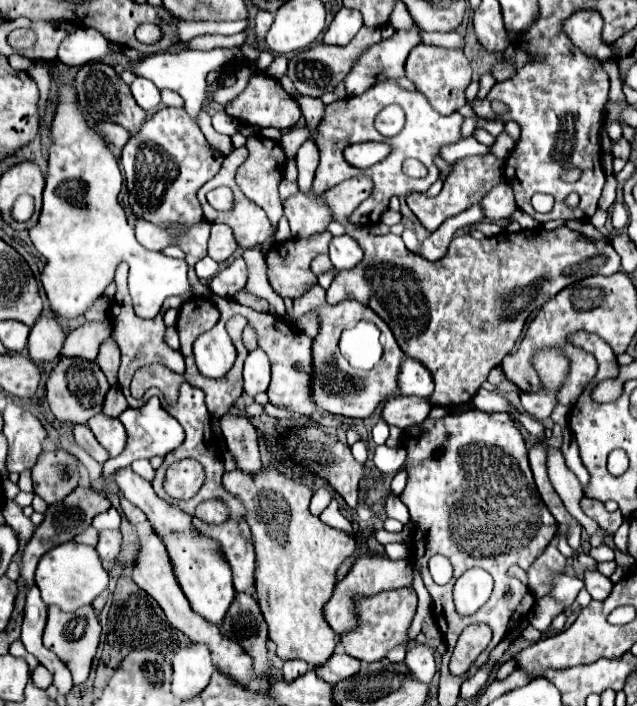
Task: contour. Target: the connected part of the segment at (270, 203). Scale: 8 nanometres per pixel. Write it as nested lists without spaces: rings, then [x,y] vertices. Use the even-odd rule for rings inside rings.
[[[250,136],[246,142],[246,148],[248,148],[249,156],[236,172],[236,184],[242,188],[242,192],[252,202],[256,202],[260,208],[264,208],[264,212],[268,214],[268,220],[276,228],[278,220],[282,218],[282,202],[280,202],[280,194],[278,194],[278,184],[284,176],[282,174],[284,164],[286,164],[284,150],[276,140],[270,140],[264,136]]]

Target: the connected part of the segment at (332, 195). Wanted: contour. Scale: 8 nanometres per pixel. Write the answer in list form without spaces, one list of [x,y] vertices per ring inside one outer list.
[[[368,176],[350,178],[340,186],[334,186],[326,194],[326,202],[334,212],[334,218],[346,226],[348,236],[352,236],[364,250],[364,260],[360,260],[356,268],[336,272],[330,288],[326,290],[328,302],[338,304],[348,298],[356,298],[362,304],[370,306],[390,326],[402,352],[408,358],[420,360],[432,374],[432,380],[436,384],[430,396],[432,406],[438,404],[454,408],[470,402],[482,382],[488,378],[488,372],[500,366],[502,358],[514,348],[518,336],[522,334],[526,318],[544,302],[554,298],[562,288],[594,274],[612,276],[620,272],[620,256],[616,254],[610,242],[586,238],[566,226],[556,230],[520,230],[516,234],[502,232],[484,240],[476,240],[470,234],[456,236],[448,248],[448,254],[438,262],[430,262],[422,256],[408,252],[400,236],[394,236],[392,233],[386,236],[370,234],[368,228],[348,222],[346,216],[370,194],[372,180],[368,180]]]

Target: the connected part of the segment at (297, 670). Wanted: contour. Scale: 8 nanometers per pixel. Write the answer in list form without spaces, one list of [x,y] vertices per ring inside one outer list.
[[[286,660],[282,670],[284,670],[284,678],[290,682],[290,680],[302,676],[304,672],[308,672],[308,664],[304,664],[304,662],[300,662],[300,660],[290,660],[290,662]]]

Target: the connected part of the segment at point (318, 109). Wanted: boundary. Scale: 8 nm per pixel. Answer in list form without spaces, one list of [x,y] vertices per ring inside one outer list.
[[[300,96],[298,98],[300,110],[306,118],[306,126],[310,130],[316,130],[316,126],[320,124],[322,116],[324,116],[324,102],[320,98],[308,98],[308,96]]]

